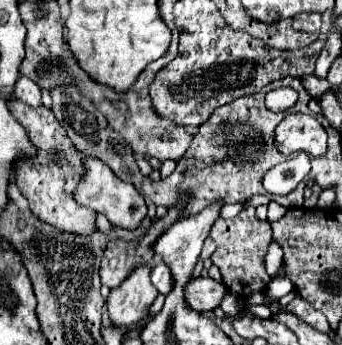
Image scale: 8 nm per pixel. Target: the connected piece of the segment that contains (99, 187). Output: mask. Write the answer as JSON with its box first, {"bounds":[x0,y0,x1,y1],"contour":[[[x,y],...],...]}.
{"bounds":[74,157,146,231],"contour":[[[92,157],[86,159],[86,169],[88,169],[88,173],[74,193],[76,201],[80,205],[90,207],[96,213],[102,213],[104,217],[108,217],[108,221],[114,227],[122,227],[126,231],[136,231],[146,217],[146,203],[144,203],[144,197],[136,191],[136,187],[132,187],[132,183],[126,183],[126,181],[118,179],[112,173],[112,169],[108,169],[102,161],[96,161]]]}

